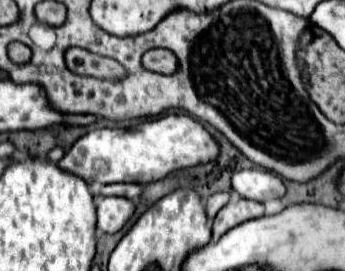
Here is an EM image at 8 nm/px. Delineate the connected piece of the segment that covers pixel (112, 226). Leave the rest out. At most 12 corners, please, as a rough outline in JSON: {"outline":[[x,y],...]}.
{"outline":[[129,198],[97,202],[97,228],[119,232],[135,212]]}

